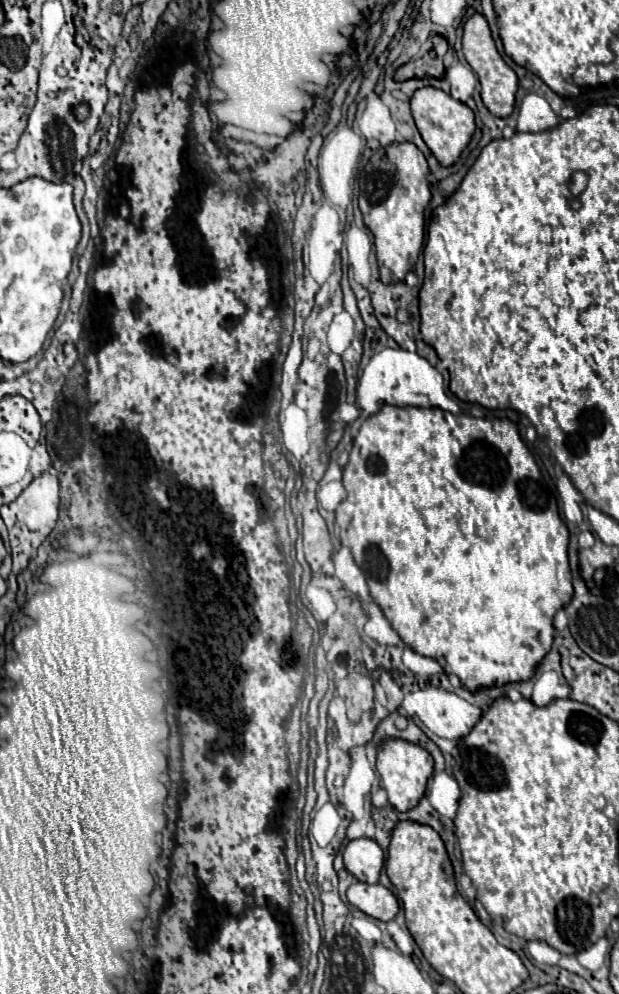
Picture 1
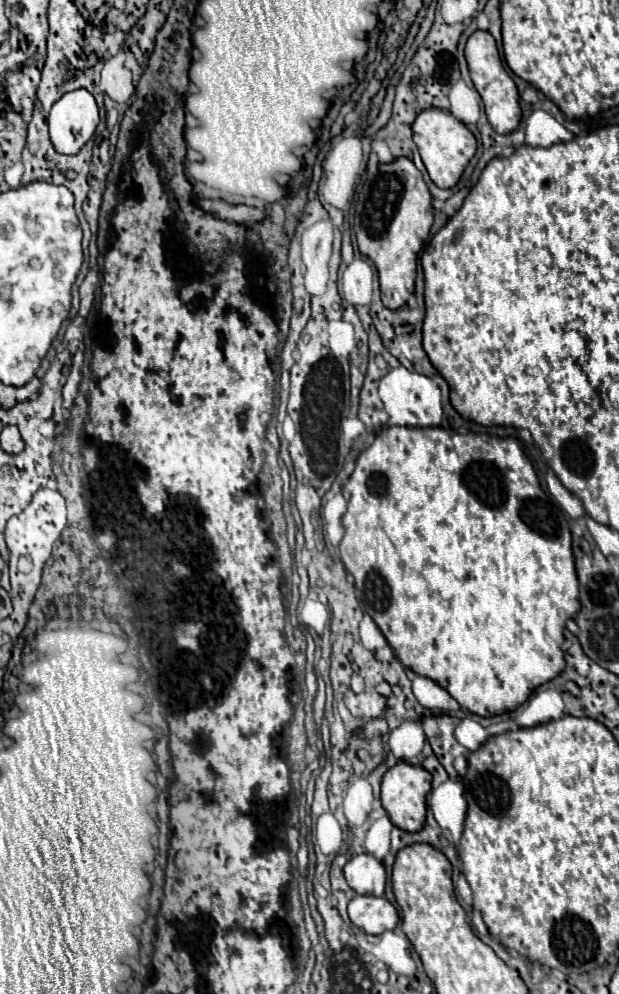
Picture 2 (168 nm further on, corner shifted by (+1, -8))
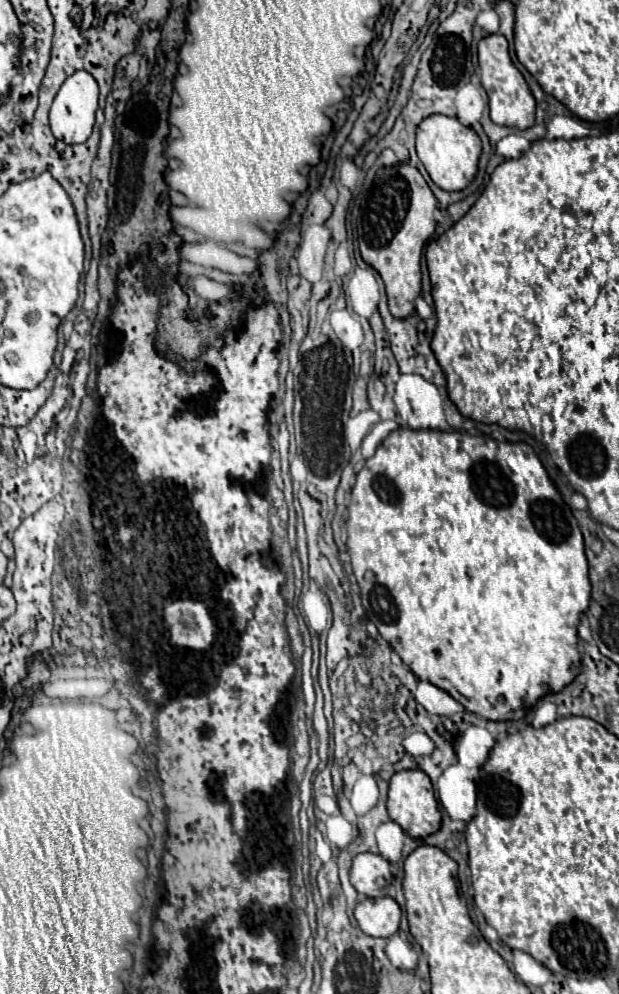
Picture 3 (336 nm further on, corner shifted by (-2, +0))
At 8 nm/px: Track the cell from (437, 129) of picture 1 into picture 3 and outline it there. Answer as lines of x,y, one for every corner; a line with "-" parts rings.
434,114
434,116
426,116
426,120
418,124
416,152
436,186
440,186
442,190
462,190
470,184
470,180
476,174
482,144
472,128
460,124
452,116

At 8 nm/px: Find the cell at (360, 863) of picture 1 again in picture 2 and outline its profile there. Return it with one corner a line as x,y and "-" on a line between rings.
371,854
353,856
345,868
345,880
355,894
361,896
383,896
385,892
385,868

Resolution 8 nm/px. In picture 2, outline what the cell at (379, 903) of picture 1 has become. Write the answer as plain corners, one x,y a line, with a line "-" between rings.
359,894
351,900
349,918
365,934
383,934
385,930
393,930
399,922
399,914
387,898

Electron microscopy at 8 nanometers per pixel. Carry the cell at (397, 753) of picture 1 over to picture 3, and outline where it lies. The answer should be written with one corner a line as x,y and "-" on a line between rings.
402,770
402,772
396,772
392,776
390,790
388,790
388,814
412,838
426,838
440,828
442,814
438,812
434,788
432,788
432,782
430,782
426,772
422,772
422,770

